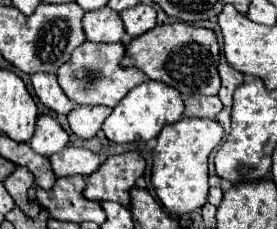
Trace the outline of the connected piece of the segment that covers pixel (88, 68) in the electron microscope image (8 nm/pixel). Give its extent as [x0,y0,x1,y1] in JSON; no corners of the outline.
[57,40,145,108]

